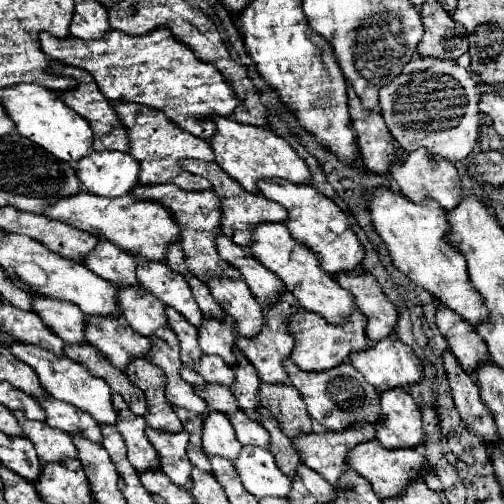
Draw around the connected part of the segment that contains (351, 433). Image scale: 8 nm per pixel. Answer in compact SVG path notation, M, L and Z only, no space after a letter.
M356 425L348 427L348 431L324 431L324 433L304 433L292 439L296 443L296 451L304 455L304 463L318 471L328 483L336 485L340 471L346 471L346 455L360 443L370 441L372 425Z

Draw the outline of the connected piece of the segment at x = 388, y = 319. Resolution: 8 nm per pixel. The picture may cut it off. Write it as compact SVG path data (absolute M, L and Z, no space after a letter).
M362 265L356 267L356 271L340 271L340 275L334 277L340 287L352 293L356 307L366 315L366 337L372 343L390 337L398 311L382 293L376 277L364 271Z

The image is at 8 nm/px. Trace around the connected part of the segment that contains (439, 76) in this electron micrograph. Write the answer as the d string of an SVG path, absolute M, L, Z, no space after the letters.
M414 55L402 75L380 89L380 113L392 133L406 153L420 147L428 153L448 159L450 163L464 161L476 141L480 127L478 101L482 95L480 79L462 69L456 61L430 59Z

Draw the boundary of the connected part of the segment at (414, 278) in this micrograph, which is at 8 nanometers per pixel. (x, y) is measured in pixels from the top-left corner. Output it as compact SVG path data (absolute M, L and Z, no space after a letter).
M376 189L370 201L370 215L374 219L374 229L382 237L392 257L396 269L400 269L408 279L428 291L434 299L438 299L444 307L456 311L464 321L468 321L474 329L488 321L488 309L478 291L474 291L464 255L450 245L448 241L448 219L446 213L434 201L412 203L400 193L390 189Z

